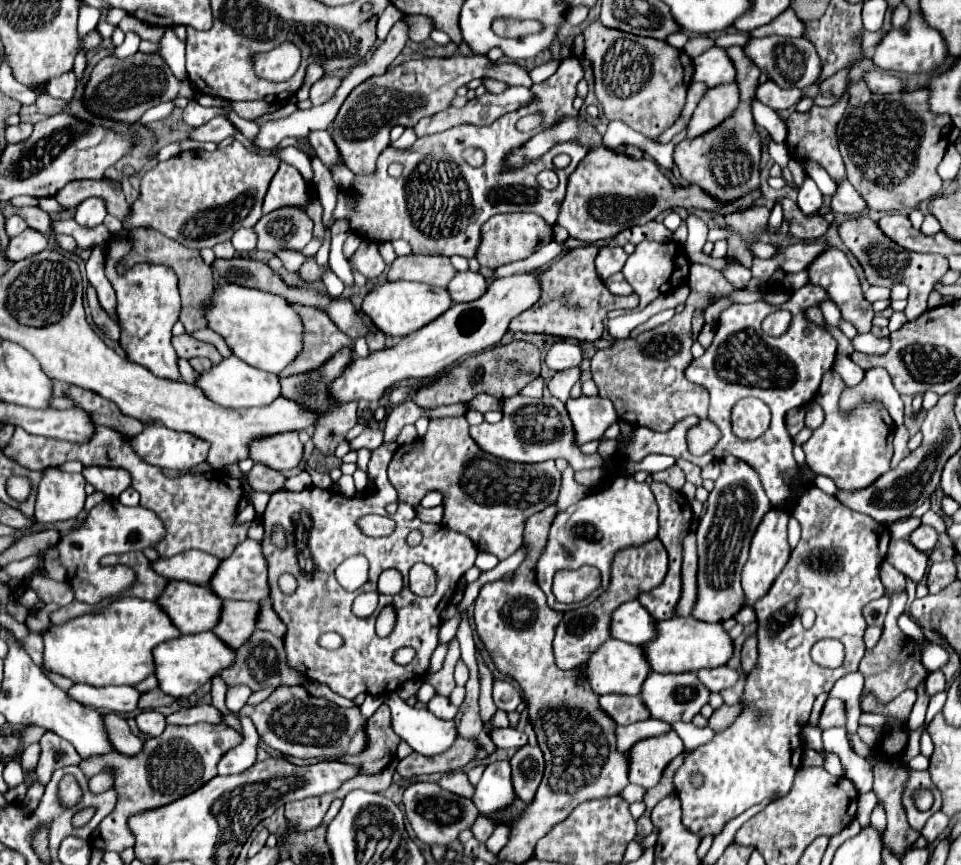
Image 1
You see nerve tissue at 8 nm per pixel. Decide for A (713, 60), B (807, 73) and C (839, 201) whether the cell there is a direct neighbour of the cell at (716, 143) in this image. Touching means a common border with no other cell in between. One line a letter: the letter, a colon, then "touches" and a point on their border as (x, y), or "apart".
A: touches (727, 55)
B: touches (751, 60)
C: apart

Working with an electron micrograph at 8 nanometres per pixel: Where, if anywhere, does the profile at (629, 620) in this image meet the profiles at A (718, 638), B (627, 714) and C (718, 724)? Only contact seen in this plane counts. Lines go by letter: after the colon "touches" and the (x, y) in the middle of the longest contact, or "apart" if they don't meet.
A: touches (651, 638)
B: apart
C: apart

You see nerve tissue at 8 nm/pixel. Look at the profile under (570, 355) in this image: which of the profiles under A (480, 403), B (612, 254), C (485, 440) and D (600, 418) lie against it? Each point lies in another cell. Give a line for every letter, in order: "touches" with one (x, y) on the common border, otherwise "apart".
A: apart
B: apart
C: apart
D: apart

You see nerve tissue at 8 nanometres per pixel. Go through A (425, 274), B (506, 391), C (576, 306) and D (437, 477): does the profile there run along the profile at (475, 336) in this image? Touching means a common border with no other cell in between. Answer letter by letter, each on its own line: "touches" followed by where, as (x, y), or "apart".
A: apart
B: touches (463, 358)
C: touches (532, 305)
D: apart

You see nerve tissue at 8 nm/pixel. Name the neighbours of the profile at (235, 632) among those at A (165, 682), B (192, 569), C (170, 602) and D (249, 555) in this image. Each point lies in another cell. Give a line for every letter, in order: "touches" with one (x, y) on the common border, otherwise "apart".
A: touches (222, 641)
B: apart
C: touches (220, 615)
D: touches (240, 600)

